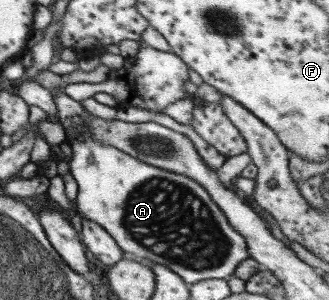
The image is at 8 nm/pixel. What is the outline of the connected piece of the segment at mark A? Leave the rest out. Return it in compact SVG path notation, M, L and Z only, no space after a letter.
M65 92L56 94L54 101L58 120L66 132L66 141L72 148L70 173L78 184L78 195L73 201L73 207L77 216L81 216L81 221L89 220L99 224L109 232L124 253L129 252L135 258L162 264L176 272L187 284L207 279L228 279L240 262L250 257L245 239L229 225L223 211L198 182L184 174L150 165L113 145L104 145L89 136L87 126L85 133L76 137L76 128L88 120L89 112L81 105L81 101L74 100Z

